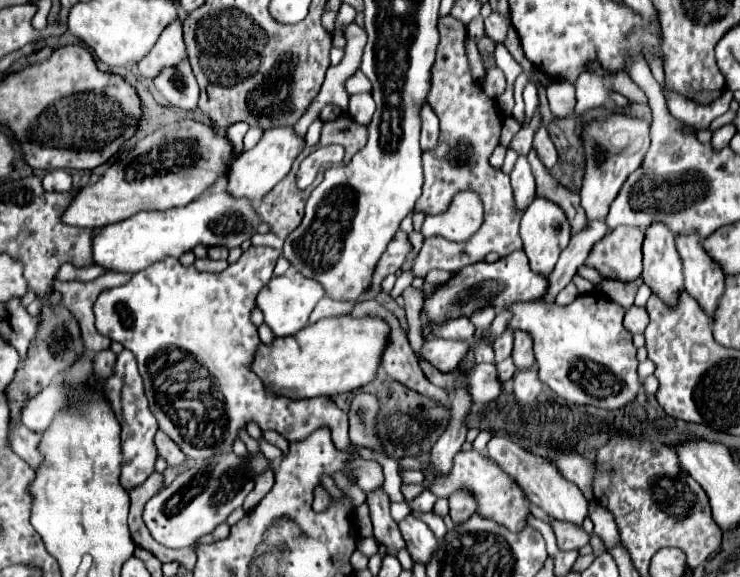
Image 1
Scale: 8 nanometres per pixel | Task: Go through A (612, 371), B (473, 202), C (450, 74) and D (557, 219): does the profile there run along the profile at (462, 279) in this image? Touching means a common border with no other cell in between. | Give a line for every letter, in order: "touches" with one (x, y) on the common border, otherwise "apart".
A: touches (522, 302)
B: apart
C: touches (468, 265)
D: touches (530, 266)

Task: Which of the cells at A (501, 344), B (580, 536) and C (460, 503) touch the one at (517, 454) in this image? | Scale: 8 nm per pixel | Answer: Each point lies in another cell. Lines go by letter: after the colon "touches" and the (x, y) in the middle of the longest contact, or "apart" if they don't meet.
A: apart
B: touches (566, 522)
C: apart

